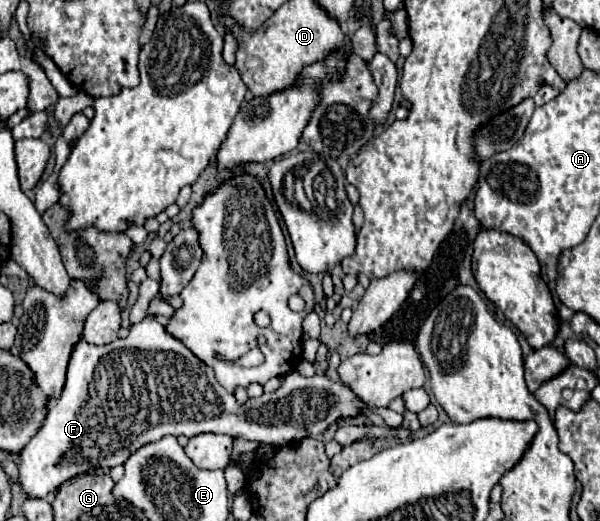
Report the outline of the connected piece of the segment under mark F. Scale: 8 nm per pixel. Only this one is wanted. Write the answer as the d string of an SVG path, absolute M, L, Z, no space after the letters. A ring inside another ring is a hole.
M149 314L143 322L131 326L129 336L123 340L115 340L107 346L93 346L81 340L75 346L61 396L53 402L53 406L49 406L45 424L19 456L19 482L29 498L45 498L69 478L93 472L97 468L113 468L125 464L125 460L135 450L149 442L157 442L167 434L185 434L191 438L203 432L215 432L229 434L233 438L255 440L259 444L285 446L291 440L321 434L339 416L355 416L359 408L365 408L365 404L351 392L349 386L333 382L327 376L305 378L295 370L285 376L285 382L279 390L263 394L261 398L249 398L247 406L241 408L235 396L219 386L213 370L179 340L167 334L167 330ZM97 374L107 374L107 392L97 392Z

